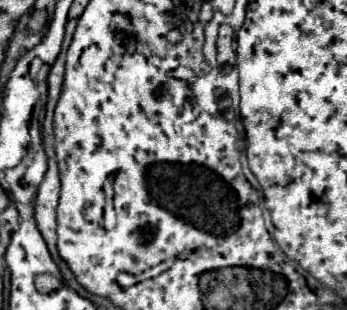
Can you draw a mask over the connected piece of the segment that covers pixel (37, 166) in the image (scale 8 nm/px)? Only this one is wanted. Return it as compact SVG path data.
M36 152L30 168L28 168L26 174L24 174L24 184L38 188L40 182L42 182L42 178L44 178L44 174L46 174L46 166L48 166L46 154L44 154L44 152Z

